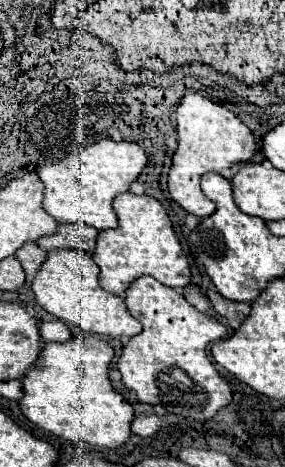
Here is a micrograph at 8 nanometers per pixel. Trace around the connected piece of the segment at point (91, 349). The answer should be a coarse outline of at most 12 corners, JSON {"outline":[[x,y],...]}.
{"outline":[[99,335],[47,343],[23,379],[23,415],[105,449],[133,407]]}

